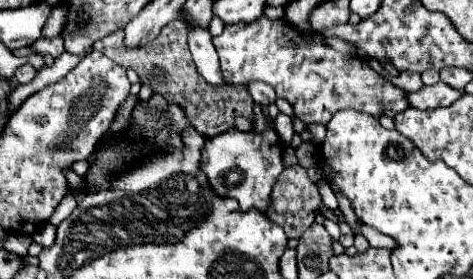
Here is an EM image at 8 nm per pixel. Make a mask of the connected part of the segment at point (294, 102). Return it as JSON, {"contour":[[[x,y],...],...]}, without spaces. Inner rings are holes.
{"contour":[[[261,17],[253,25],[247,25],[247,23],[225,25],[223,33],[213,37],[213,45],[215,45],[215,51],[221,61],[219,71],[227,83],[251,83],[251,81],[269,83],[275,89],[279,99],[285,99],[291,103],[295,115],[305,125],[307,123],[327,125],[339,109],[355,109],[355,111],[361,111],[361,113],[367,113],[367,115],[373,115],[379,119],[383,115],[395,117],[397,113],[411,107],[407,101],[407,93],[401,87],[393,85],[385,75],[375,71],[369,63],[371,61],[369,57],[359,55],[355,49],[351,49],[347,53],[335,51],[331,45],[325,43],[325,37],[321,33],[307,35],[283,19]]]}

